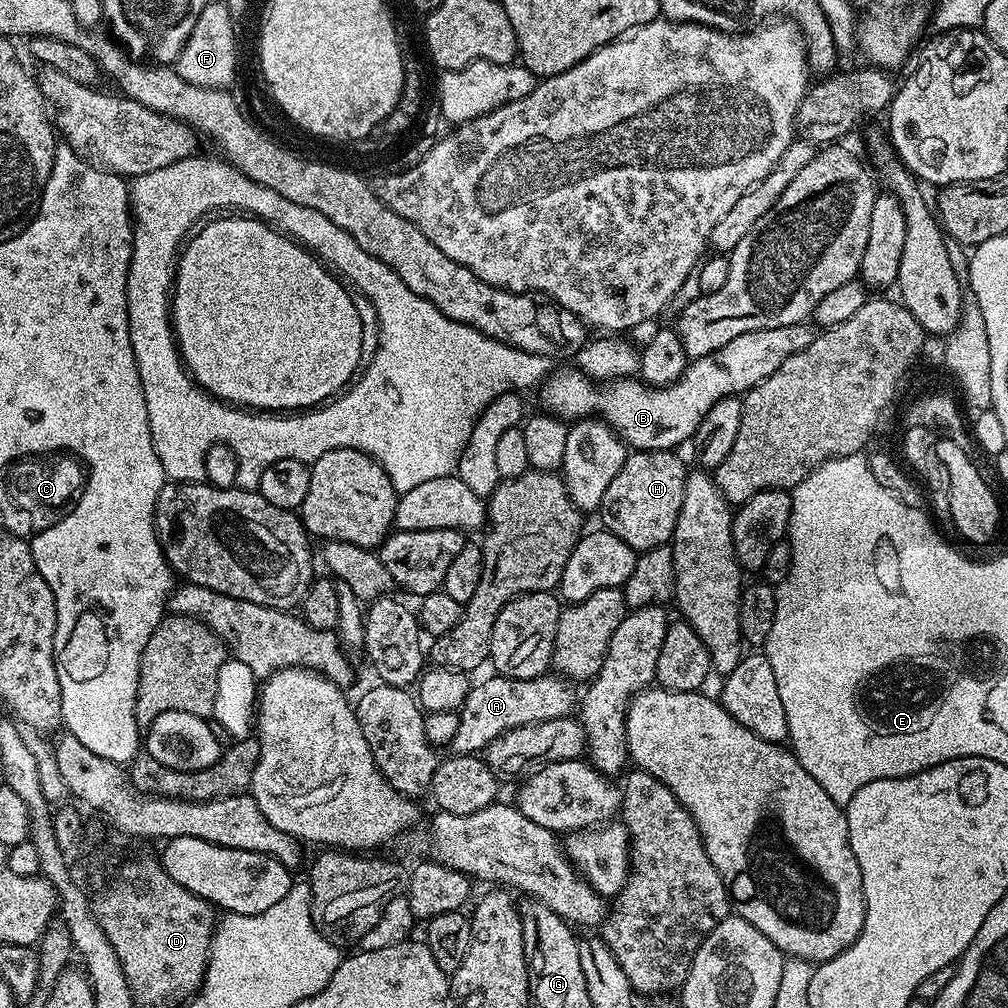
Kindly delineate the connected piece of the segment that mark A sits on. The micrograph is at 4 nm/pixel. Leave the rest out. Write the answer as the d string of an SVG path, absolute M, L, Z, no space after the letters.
M492 674L481 684L473 683L468 689L464 707L459 709L460 725L458 734L452 739L451 751L456 754L480 754L490 742L518 726L572 716L578 704L578 692L576 696L572 688L575 688L573 681L559 674L535 676L533 680L515 680Z

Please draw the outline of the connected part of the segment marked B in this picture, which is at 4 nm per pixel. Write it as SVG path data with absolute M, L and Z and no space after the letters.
M807 323L792 324L788 328L767 328L738 334L738 338L726 342L722 350L695 357L680 379L672 384L653 386L639 378L612 378L607 382L597 382L571 366L549 375L539 392L548 407L545 409L565 422L599 418L616 431L629 449L672 450L677 447L675 444L695 437L702 418L706 418L706 410L710 410L714 402L723 396L740 396L748 392L758 382L774 374L786 358L810 346L814 332L808 327Z

